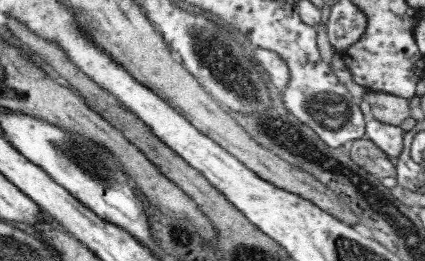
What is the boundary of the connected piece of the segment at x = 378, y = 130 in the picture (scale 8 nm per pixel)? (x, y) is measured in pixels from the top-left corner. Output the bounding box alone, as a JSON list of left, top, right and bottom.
[364,119,403,164]

